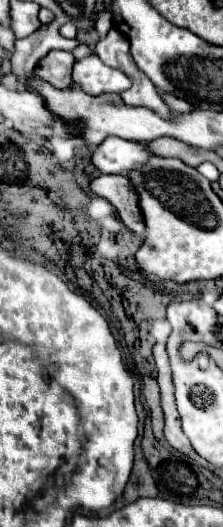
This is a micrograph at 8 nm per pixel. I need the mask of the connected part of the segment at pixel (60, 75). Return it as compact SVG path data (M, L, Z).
M50 51L34 67L34 77L50 83L56 89L72 89L72 67L74 55L70 51Z

